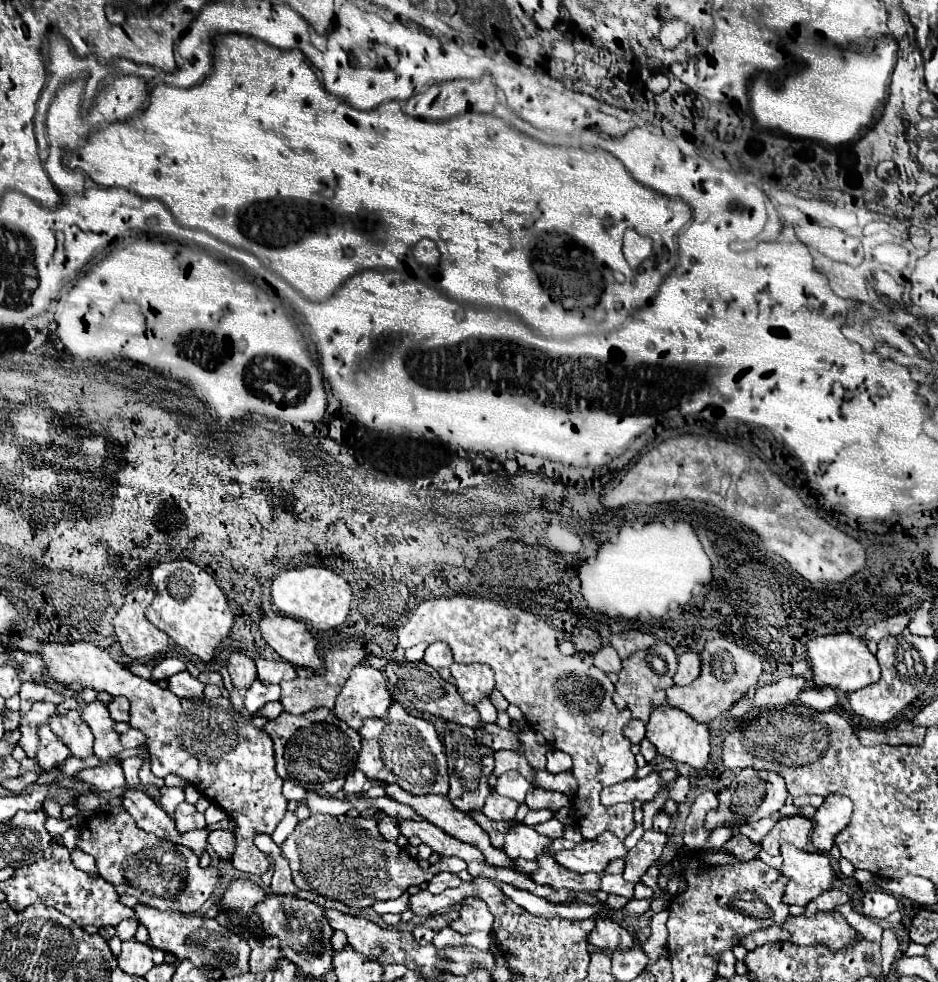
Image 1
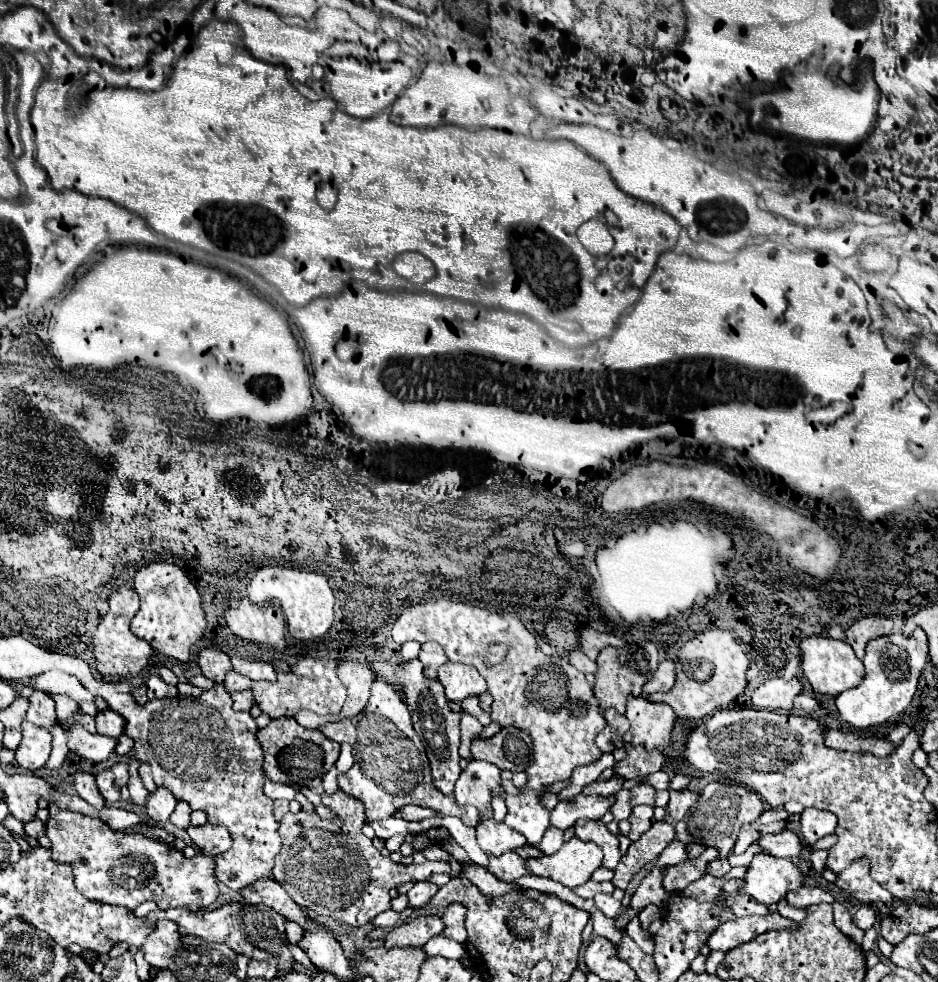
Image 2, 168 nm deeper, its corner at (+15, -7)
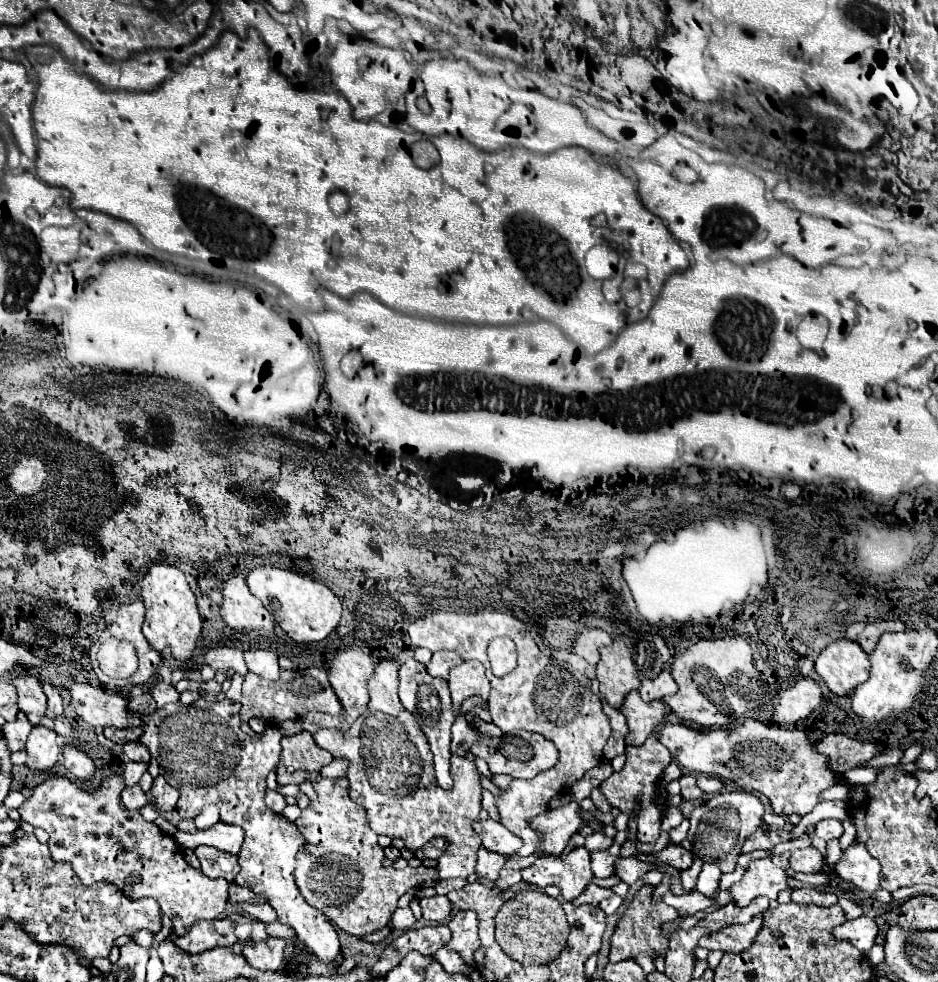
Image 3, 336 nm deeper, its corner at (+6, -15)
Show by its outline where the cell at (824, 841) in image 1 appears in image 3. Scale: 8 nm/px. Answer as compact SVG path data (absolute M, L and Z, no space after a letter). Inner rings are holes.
M821 820L817 826L815 826L815 834L823 840L833 840L833 838L841 838L843 834L843 826L839 820Z

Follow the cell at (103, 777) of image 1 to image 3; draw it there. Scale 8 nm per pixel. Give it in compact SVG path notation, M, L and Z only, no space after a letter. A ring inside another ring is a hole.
M131 786L131 788L125 788L123 794L121 794L121 800L123 800L123 806L127 810L139 810L143 808L145 804L149 804L149 794L141 790L141 786Z

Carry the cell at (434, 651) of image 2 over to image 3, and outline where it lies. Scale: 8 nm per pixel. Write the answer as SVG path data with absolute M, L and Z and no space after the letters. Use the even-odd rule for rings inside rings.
M439 650L433 654L431 662L427 664L427 672L435 678L441 678L441 680L447 680L449 676L449 670L457 664L461 664L461 656L457 656L457 652L451 652L451 650Z

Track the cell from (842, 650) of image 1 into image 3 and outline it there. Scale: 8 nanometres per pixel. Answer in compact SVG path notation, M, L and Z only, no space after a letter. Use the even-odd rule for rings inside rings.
M839 638L839 640L833 640L817 658L815 662L815 670L817 674L825 680L827 688L837 694L837 696L847 696L855 690L857 684L863 684L867 678L869 678L869 670L871 670L871 664L869 664L869 658L867 654L863 652L863 648L859 648L859 644L855 640L847 640L847 638Z

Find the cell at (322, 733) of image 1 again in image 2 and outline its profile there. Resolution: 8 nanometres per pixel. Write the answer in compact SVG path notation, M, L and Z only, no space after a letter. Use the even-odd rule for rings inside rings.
M294 716L270 720L268 726L258 730L258 742L264 750L264 774L272 782L288 784L296 790L314 788L322 784L322 776L336 764L340 744L328 740L320 730L308 730L296 722Z

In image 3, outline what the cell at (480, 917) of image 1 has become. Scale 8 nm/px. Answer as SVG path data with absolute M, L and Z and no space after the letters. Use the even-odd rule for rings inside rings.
M459 910L449 920L451 940L445 944L449 950L455 950L467 966L473 966L473 952L479 948L479 936L477 936L477 914L473 910Z

